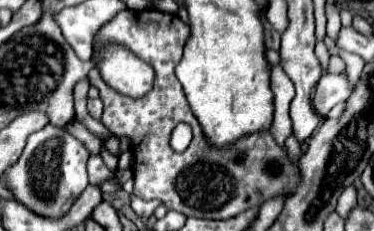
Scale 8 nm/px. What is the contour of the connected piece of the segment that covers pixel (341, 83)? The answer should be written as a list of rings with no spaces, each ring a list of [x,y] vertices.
[[[325,73],[315,87],[313,107],[319,115],[327,115],[333,105],[347,101],[349,95],[351,83],[347,73]]]

